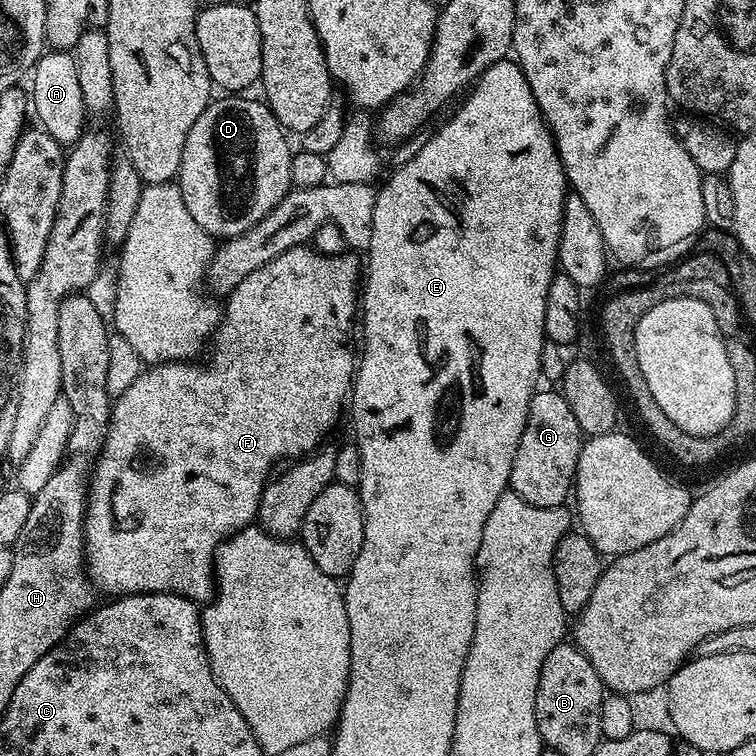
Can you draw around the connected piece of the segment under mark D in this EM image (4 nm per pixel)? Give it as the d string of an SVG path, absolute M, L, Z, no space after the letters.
M224 94L221 97L221 100L209 100L206 110L198 114L198 122L190 126L186 146L182 146L178 177L180 197L186 202L186 210L190 210L194 222L213 238L240 236L250 230L250 226L262 222L262 218L266 218L292 188L290 162L294 148L288 145L286 129L277 122L267 104L260 98L251 100L248 94Z

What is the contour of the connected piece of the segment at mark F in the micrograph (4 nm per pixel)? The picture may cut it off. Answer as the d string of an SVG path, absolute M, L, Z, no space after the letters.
M301 246L286 250L286 254L278 254L278 258L274 258L270 262L266 262L266 266L262 266L258 270L254 270L254 274L249 274L247 278L242 278L242 282L238 282L238 286L223 301L222 315L220 325L216 327L216 331L210 341L210 351L207 353L208 361L205 364L196 364L200 362L185 362L182 360L172 360L169 364L154 364L147 370L141 371L140 377L131 384L125 392L119 393L115 397L112 405L112 419L108 425L108 433L104 435L104 445L100 447L100 455L95 461L94 467L90 473L90 487L88 489L88 510L84 514L84 558L86 561L86 571L89 580L97 589L100 588L112 598L122 596L136 596L140 592L169 592L175 596L184 596L193 602L211 601L216 595L216 552L220 549L220 545L224 543L228 537L233 536L236 532L240 532L243 528L249 527L257 519L260 511L260 499L264 493L264 487L268 485L270 477L273 475L275 466L279 460L283 462L292 462L297 458L303 458L319 449L325 443L324 440L332 432L332 427L340 420L340 411L345 411L346 401L349 399L354 377L358 367L358 352L352 349L352 327L358 324L358 289L362 284L362 260L359 255L348 254L352 256L343 256L337 254L327 256L322 252L317 252L315 247Z

